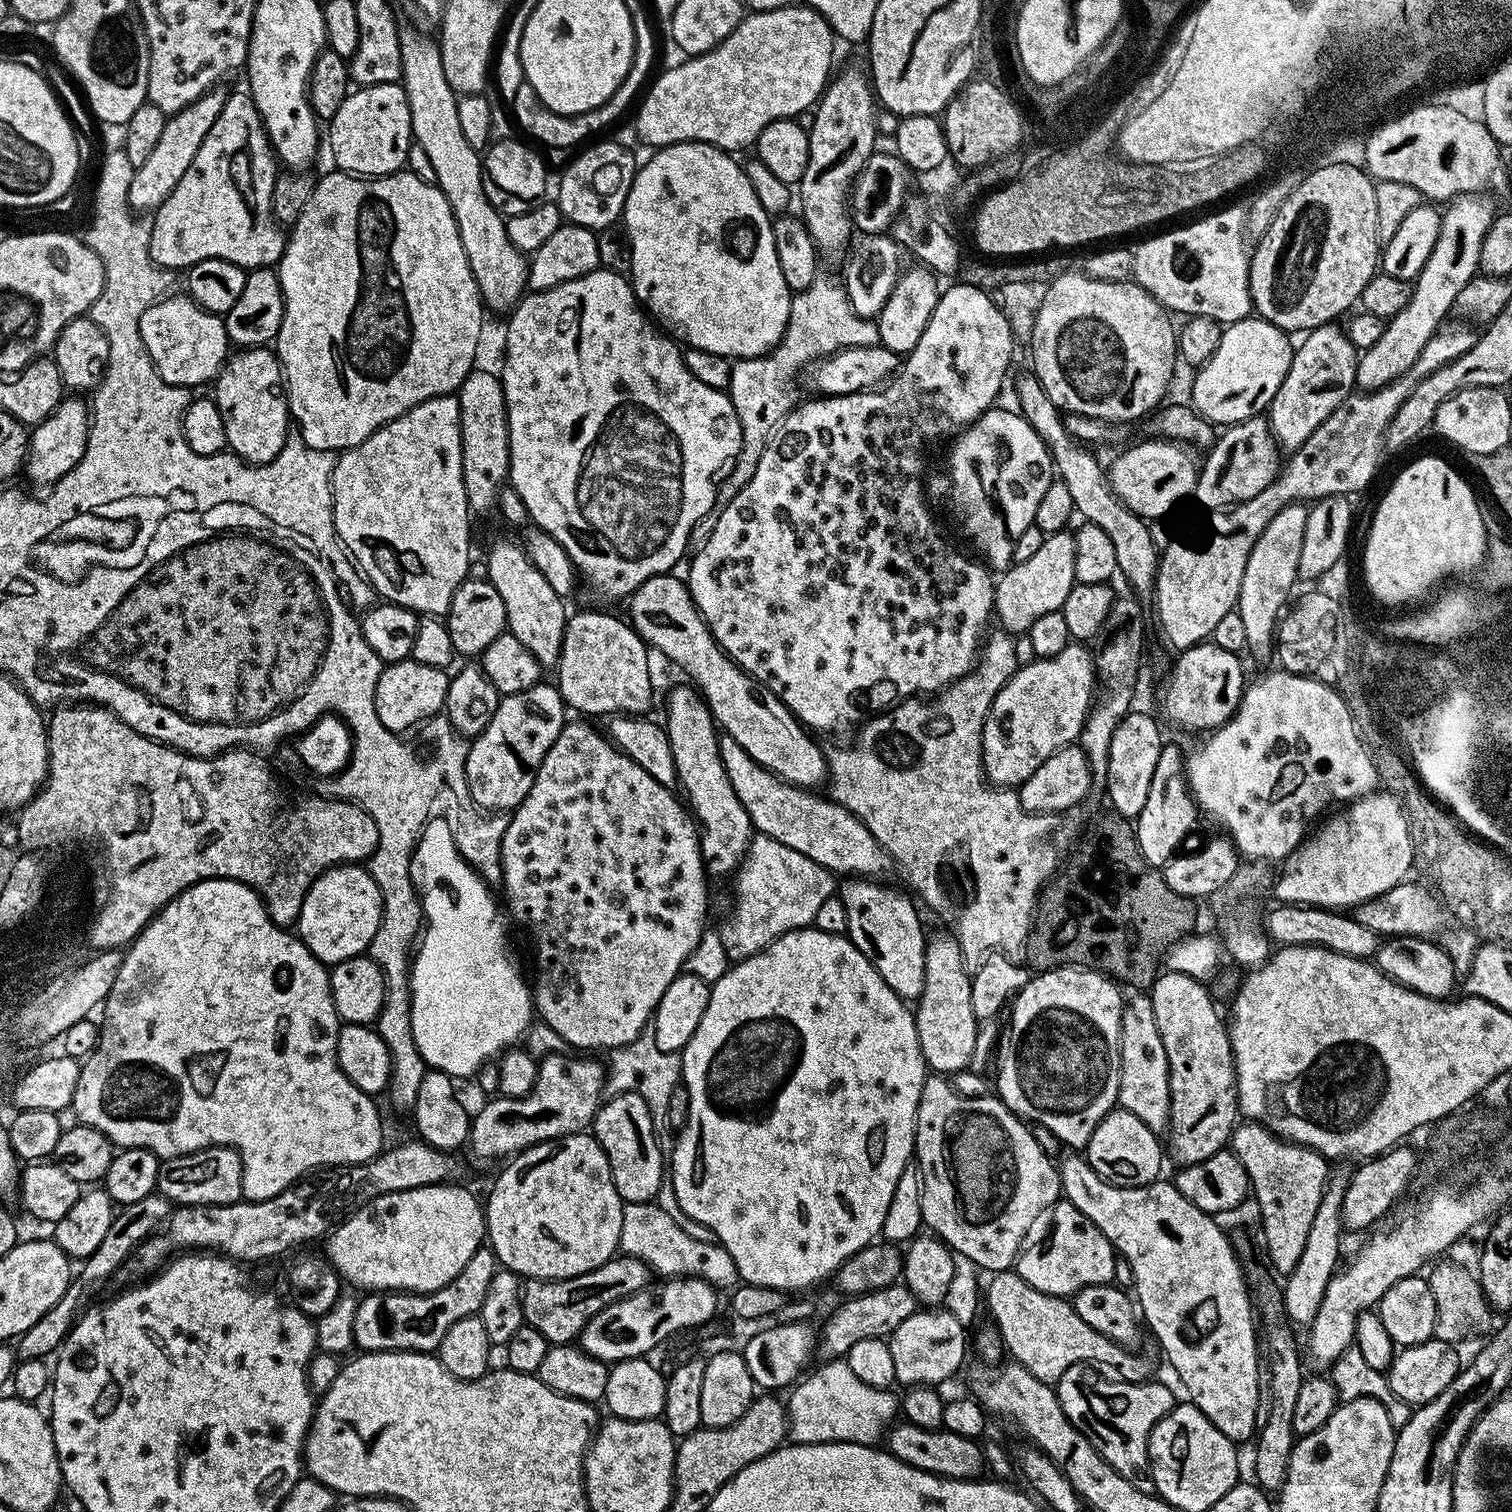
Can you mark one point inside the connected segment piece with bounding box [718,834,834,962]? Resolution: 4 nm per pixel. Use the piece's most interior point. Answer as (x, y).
(778, 890)

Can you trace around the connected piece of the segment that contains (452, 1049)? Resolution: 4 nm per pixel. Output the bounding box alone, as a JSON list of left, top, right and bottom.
[410,844,534,1078]

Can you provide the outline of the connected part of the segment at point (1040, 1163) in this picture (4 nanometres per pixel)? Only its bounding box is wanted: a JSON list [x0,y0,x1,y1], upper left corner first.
[914,1074,1062,1274]

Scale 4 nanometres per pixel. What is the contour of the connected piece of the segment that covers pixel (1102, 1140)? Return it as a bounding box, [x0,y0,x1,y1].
[1086,1107,1161,1188]

